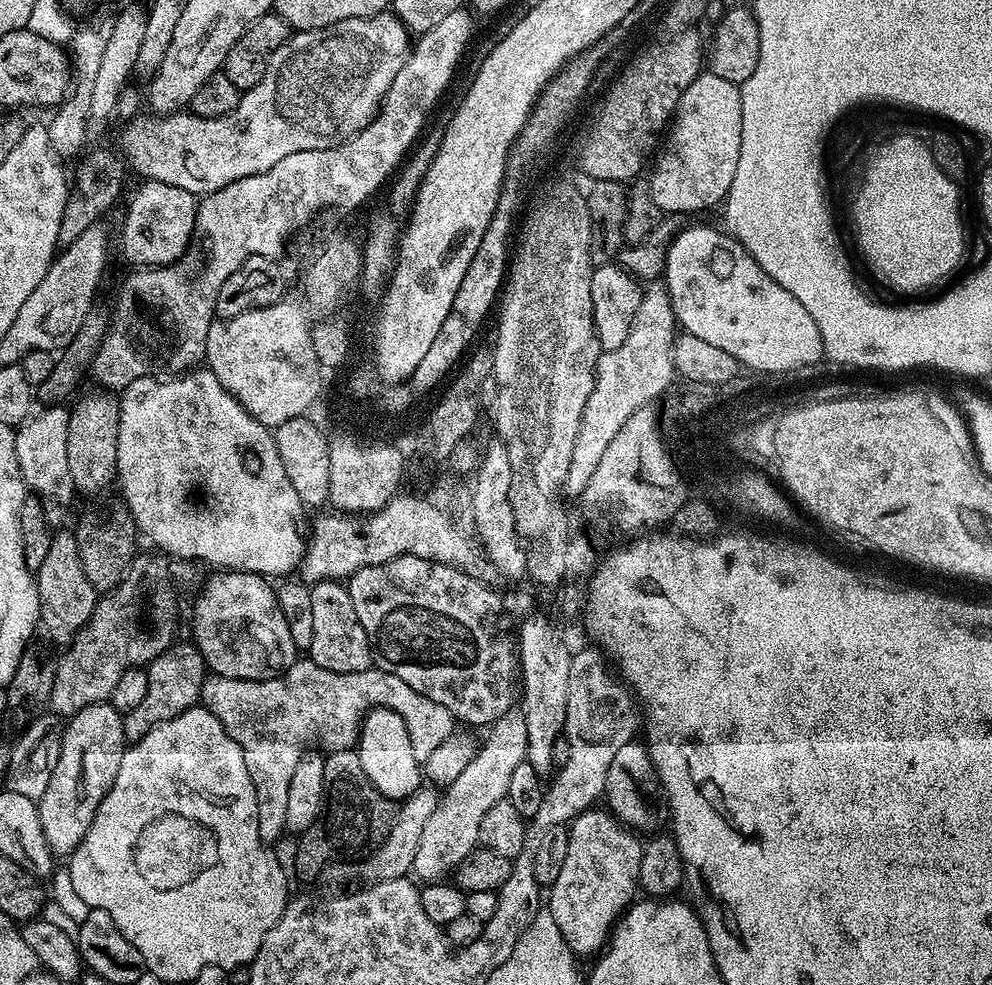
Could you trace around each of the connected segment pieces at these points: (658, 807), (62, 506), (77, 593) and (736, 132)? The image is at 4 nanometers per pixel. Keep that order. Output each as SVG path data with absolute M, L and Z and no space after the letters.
M631 742L622 746L615 759L611 760L603 799L608 800L607 811L637 833L656 834L663 829L660 828L663 824L665 827L666 800L662 795L660 779L656 776L656 768L643 743Z
M48 406L29 415L23 424L15 429L16 458L18 470L24 480L25 489L39 500L44 508L44 517L49 525L60 526L72 508L72 499L78 496L70 478L70 466L66 458L66 430L69 409L64 406Z
M57 531L50 542L50 551L46 554L42 566L34 573L36 593L40 603L40 624L52 635L59 646L71 644L73 638L85 628L94 614L98 593L90 586L86 570L82 570L82 558L78 558L78 542L75 531Z
M707 70L686 86L682 98L678 102L670 127L663 141L664 153L657 155L656 169L650 179L650 191L654 202L660 207L661 213L704 212L721 203L730 190L730 182L734 182L734 170L738 170L738 150L742 142L742 94L740 85L726 82L726 78L718 78L718 74Z

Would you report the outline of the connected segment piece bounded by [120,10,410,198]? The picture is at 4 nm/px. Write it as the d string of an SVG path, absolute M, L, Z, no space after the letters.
M388 10L366 18L346 18L309 32L293 31L287 42L270 54L266 74L262 74L258 86L247 89L234 110L225 116L194 116L191 111L181 110L161 118L151 115L133 118L123 125L124 133L120 136L123 155L131 171L133 168L144 180L182 186L182 190L190 190L198 198L209 196L230 182L270 170L286 154L332 148L356 136L379 112L390 82L398 78L398 70L407 62L409 51L408 29Z

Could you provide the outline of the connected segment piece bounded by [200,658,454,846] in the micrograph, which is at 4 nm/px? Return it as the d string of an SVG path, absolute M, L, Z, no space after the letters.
M300 658L296 663L291 664L283 674L269 680L239 680L238 678L209 675L200 691L200 698L203 707L208 708L210 714L214 714L214 718L218 718L218 722L222 722L226 734L230 734L230 738L234 738L234 742L238 742L238 746L242 750L242 758L246 758L246 770L250 770L250 778L254 782L256 801L258 802L258 834L269 846L272 846L280 836L285 835L286 794L290 791L290 778L294 778L294 766L298 766L298 762L309 751L308 744L314 743L315 740L328 740L327 747L333 752L343 748L355 749L360 738L360 722L371 708L389 708L402 718L402 722L406 722L406 730L410 734L410 746L414 746L414 758L421 762L430 758L430 754L437 749L441 742L446 742L446 738L450 738L450 734L454 730L454 718L450 714L450 710L446 710L446 706L438 706L438 702L430 702L430 698L418 694L418 690L410 690L410 686L406 686L406 682L402 682L402 678L394 678L394 674L386 674L381 668L375 666L354 674L338 674L334 670L322 670L322 666L318 666L311 658Z

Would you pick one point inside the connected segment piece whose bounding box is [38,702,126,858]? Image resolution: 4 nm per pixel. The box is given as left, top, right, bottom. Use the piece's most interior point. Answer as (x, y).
(92, 744)

